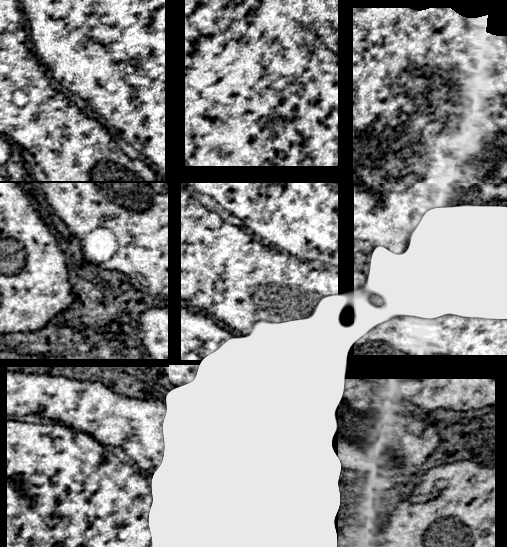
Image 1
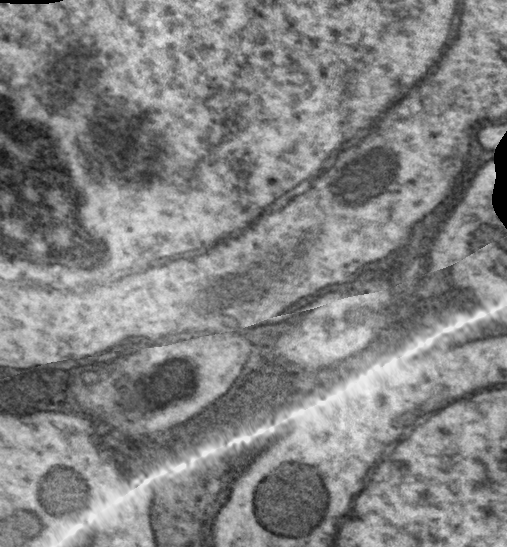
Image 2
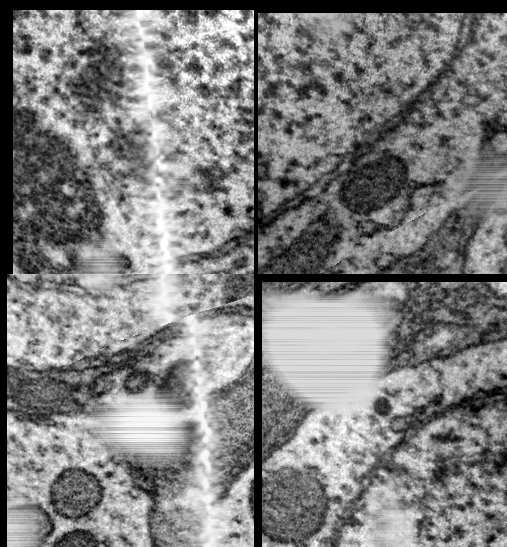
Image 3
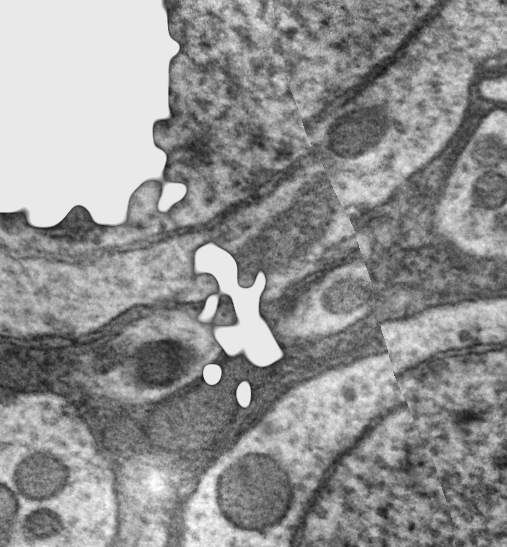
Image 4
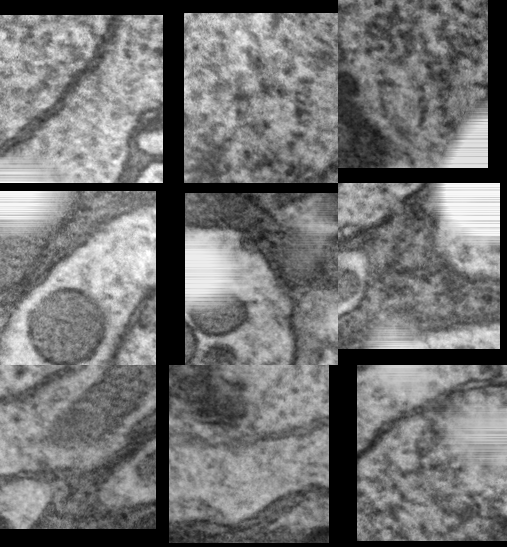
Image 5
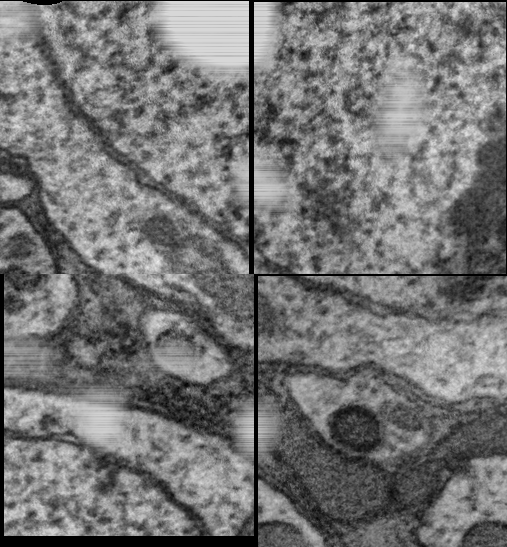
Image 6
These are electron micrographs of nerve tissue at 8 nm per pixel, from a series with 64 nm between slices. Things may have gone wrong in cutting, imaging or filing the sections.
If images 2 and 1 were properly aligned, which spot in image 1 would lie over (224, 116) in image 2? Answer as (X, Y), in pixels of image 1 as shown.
(284, 114)

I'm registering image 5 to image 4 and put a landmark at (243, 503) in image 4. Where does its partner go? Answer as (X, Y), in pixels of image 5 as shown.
(53, 338)

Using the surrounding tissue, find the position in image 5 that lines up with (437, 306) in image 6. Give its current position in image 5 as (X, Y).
(245, 429)

